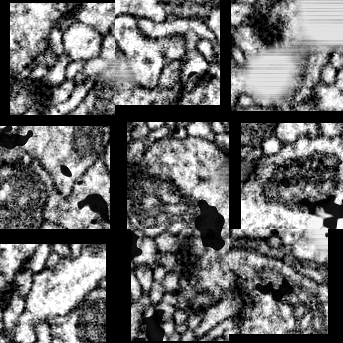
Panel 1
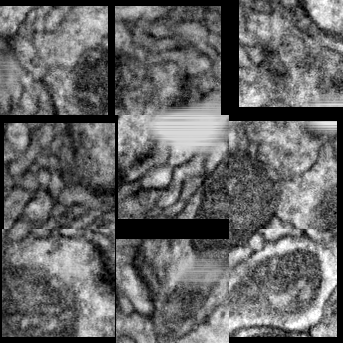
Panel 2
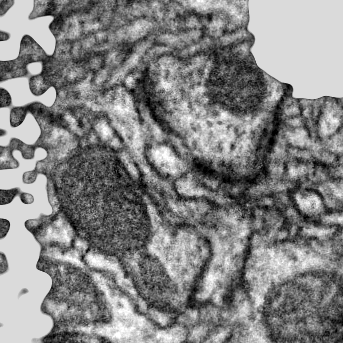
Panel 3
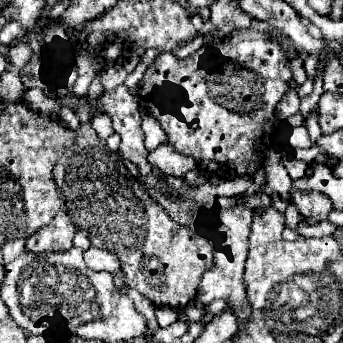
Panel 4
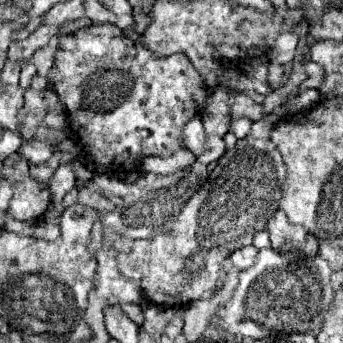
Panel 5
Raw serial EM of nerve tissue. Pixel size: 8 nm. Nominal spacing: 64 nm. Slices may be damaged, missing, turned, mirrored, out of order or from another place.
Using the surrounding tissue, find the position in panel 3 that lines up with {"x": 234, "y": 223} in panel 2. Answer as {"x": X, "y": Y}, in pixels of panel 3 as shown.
{"x": 102, "y": 217}

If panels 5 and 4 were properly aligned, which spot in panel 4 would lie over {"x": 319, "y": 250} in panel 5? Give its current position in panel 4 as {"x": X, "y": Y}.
{"x": 23, "y": 250}

